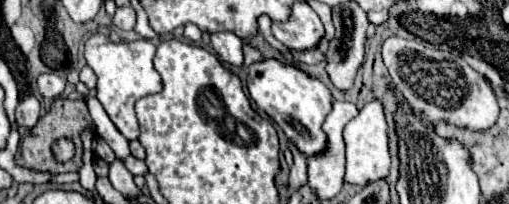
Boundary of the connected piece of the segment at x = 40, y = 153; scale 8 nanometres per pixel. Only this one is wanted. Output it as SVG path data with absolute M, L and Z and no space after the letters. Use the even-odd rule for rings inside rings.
M55 99L51 109L47 111L45 117L41 117L37 121L37 125L31 129L31 133L21 141L21 155L17 157L17 165L25 167L25 169L31 169L31 171L47 171L51 175L57 175L57 173L67 173L67 171L79 171L81 165L83 165L83 143L81 143L81 133L85 129L91 129L93 135L95 135L95 125L87 113L87 105L85 101L69 101L69 99ZM57 137L71 137L75 141L75 147L77 147L77 153L71 161L67 163L57 163L53 159L53 153L51 153L51 143L57 139Z

